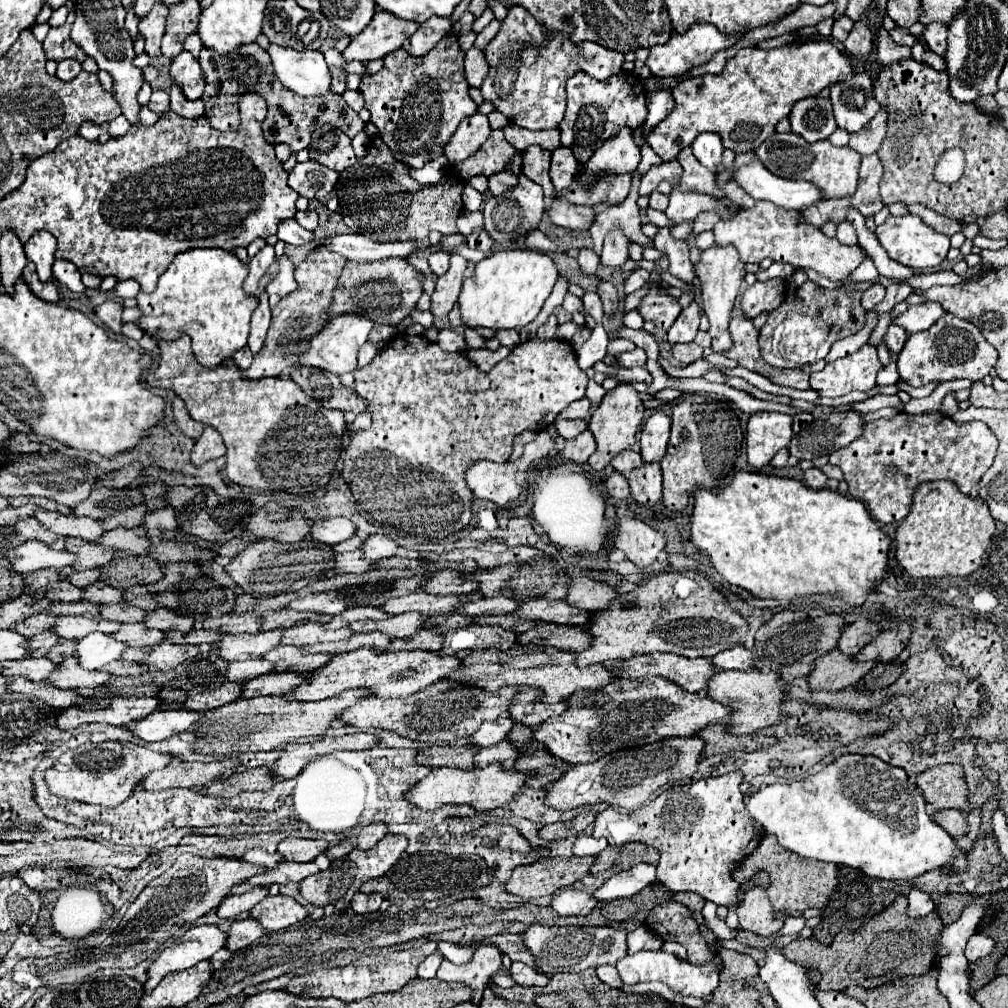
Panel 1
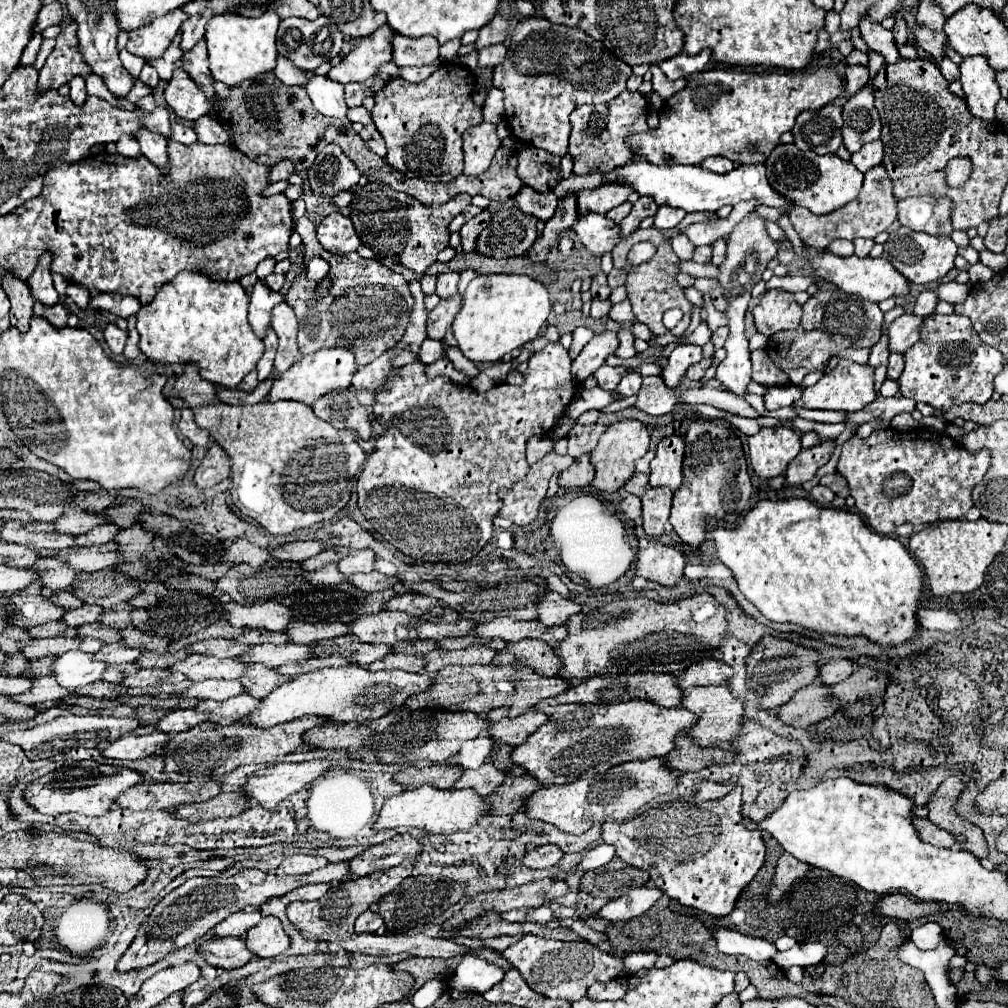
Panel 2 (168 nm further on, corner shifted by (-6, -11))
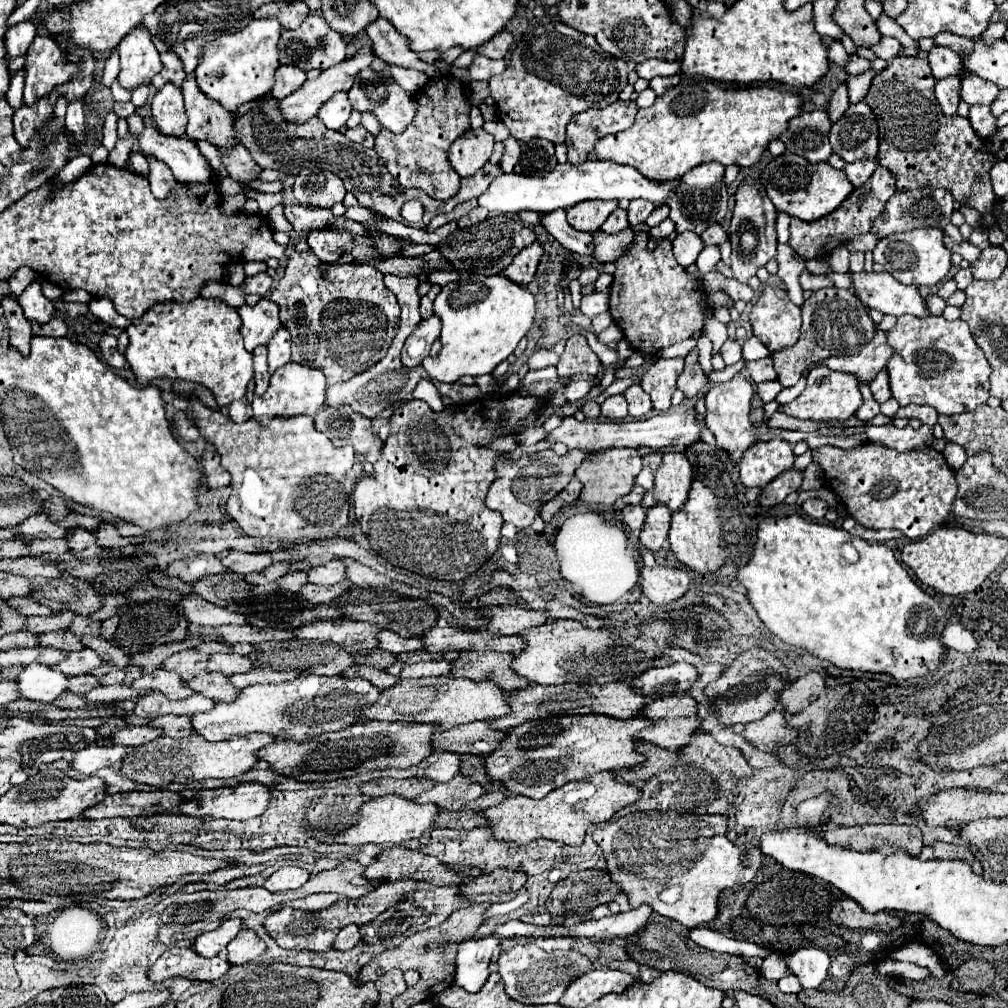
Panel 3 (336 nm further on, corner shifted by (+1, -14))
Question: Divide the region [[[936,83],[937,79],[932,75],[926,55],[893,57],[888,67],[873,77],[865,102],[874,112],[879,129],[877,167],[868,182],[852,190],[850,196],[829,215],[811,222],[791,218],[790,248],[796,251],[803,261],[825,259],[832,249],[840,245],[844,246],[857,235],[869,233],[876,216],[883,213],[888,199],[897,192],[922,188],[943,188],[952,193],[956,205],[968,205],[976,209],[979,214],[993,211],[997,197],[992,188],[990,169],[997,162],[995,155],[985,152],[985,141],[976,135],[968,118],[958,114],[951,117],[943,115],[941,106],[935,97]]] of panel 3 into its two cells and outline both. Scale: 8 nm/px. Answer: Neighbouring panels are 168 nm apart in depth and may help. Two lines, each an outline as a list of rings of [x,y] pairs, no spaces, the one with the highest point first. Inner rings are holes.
[[[926,55],[893,57],[888,67],[873,77],[865,102],[877,119],[877,162],[893,173],[897,192],[948,189],[956,205],[968,205],[979,214],[991,213],[997,202],[990,179],[995,155],[985,152],[985,141],[976,135],[968,118],[943,115],[935,97],[936,83]]]
[[[877,164],[868,182],[852,190],[850,196],[829,215],[811,222],[791,218],[789,227],[790,248],[796,251],[803,261],[808,261],[808,259],[825,259],[832,249],[840,245],[844,246],[857,235],[869,233],[872,222],[874,222],[877,215],[883,213],[884,206],[894,193],[897,193],[897,188],[893,173],[888,168]]]

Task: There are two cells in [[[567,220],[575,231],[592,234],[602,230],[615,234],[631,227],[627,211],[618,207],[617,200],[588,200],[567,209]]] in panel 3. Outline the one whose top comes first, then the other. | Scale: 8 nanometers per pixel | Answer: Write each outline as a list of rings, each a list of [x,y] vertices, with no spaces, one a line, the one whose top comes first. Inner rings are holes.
[[[617,200],[583,201],[567,209],[567,220],[575,231],[592,234],[600,230],[601,225],[617,207]]]
[[[617,207],[606,219],[606,222],[601,225],[600,230],[605,234],[615,234],[628,227],[631,227],[631,225],[628,222],[627,211]]]

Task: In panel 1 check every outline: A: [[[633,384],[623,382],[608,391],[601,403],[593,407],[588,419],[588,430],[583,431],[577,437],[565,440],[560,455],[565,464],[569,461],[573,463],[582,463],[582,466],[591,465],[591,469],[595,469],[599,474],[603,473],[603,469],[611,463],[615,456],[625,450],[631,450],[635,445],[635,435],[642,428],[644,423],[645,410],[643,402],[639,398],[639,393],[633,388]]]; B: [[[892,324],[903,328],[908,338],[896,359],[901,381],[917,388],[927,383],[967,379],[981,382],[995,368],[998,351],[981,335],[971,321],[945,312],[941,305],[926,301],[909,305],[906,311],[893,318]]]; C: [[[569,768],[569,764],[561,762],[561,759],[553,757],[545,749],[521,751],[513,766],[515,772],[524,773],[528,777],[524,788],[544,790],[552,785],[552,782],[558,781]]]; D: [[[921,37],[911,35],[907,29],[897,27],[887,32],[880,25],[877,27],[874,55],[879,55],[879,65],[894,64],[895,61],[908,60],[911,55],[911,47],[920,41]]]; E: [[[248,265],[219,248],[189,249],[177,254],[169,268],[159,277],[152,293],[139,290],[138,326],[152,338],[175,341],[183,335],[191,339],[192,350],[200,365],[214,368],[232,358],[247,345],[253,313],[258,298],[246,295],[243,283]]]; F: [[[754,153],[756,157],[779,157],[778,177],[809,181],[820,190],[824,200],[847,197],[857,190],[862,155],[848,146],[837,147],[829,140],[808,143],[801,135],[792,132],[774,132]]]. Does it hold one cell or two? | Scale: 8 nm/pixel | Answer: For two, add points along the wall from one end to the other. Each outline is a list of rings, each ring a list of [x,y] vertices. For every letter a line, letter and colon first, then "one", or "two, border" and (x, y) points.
A: two, border (589, 430), (594, 439), (595, 447), (594, 451), (585, 461), (586, 464)
B: two, border (946, 312), (926, 329), (908, 335)
C: one
D: two, border (888, 32), (897, 43), (905, 44), (910, 48)
E: one
F: one

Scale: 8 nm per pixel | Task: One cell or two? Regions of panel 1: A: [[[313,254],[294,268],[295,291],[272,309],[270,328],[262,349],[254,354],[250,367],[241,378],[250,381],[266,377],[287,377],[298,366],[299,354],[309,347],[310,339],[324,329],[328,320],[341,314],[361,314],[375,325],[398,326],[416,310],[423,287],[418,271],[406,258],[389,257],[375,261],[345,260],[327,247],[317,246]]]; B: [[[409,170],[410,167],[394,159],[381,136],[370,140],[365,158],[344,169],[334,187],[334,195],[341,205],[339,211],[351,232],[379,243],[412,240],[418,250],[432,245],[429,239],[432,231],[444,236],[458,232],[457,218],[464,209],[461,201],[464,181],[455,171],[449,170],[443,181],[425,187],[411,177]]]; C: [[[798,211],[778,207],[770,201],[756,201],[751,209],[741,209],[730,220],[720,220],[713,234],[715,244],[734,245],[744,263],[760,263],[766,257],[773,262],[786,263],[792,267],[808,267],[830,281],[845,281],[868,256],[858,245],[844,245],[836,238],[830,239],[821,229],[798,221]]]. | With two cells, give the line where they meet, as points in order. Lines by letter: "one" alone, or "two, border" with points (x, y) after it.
A: two, border (346, 260), (328, 304), (328, 319)
B: one
C: one

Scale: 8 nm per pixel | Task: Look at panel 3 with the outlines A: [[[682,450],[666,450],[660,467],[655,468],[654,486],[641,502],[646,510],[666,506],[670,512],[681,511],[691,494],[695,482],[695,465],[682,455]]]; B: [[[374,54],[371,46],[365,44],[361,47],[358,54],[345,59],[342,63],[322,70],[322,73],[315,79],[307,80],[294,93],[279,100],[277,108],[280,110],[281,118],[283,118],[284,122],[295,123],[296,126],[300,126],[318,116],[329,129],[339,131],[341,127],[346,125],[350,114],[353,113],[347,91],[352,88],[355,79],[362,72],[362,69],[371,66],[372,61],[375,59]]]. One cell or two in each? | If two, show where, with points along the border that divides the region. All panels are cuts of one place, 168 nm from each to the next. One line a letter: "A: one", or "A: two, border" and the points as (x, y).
A: one
B: two, border (346, 92), (336, 92), (318, 110), (318, 115)

